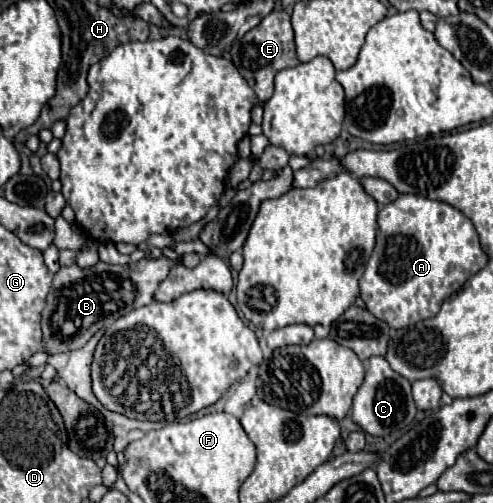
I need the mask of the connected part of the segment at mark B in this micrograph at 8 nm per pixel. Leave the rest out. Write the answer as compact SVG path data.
M167 258L139 260L139 268L105 262L97 262L91 268L79 268L77 264L61 266L41 312L41 352L53 356L83 348L87 340L105 326L105 320L117 320L119 316L149 304L157 286L167 278L173 266L175 262Z

